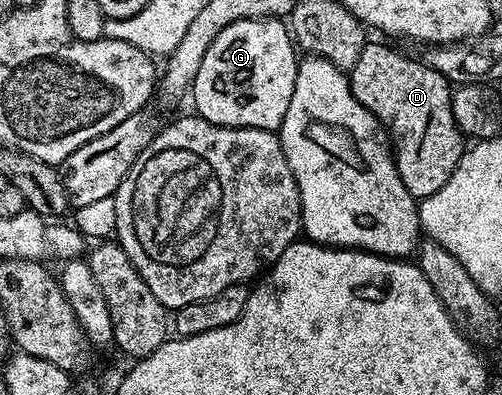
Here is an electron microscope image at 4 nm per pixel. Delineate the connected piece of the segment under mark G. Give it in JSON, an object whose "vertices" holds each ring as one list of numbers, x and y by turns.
{"vertices":[[278,18,237,20,212,41,191,86,193,105,285,105,291,101,299,64,297,49,288,26]]}

